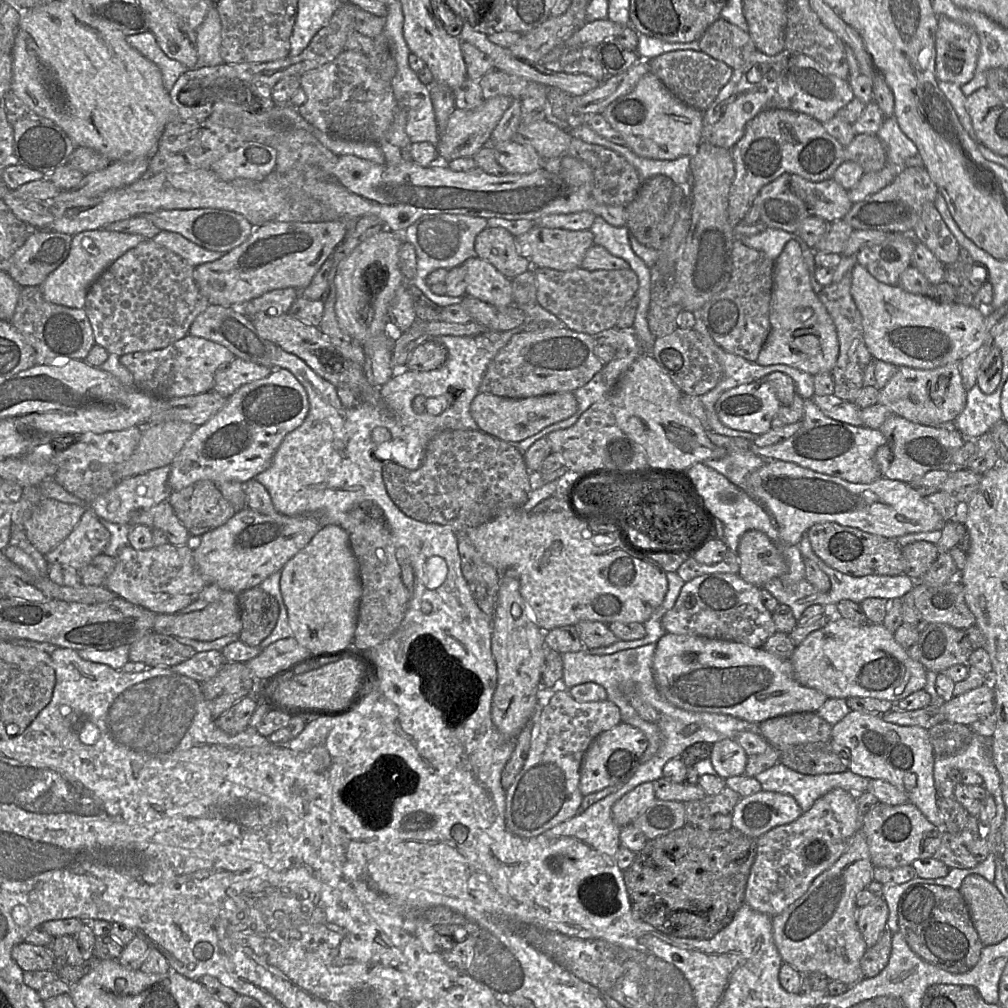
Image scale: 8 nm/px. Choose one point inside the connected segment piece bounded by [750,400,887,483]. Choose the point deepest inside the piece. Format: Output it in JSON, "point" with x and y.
{"point":[822,444]}

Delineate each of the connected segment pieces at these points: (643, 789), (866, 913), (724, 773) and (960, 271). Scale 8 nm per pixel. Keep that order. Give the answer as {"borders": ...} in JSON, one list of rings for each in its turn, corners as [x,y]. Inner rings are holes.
{"borders":[[[[645,782],[625,793],[612,806],[614,822],[624,827],[640,815],[656,799],[652,782]]],[[[880,895],[868,905],[857,909],[857,925],[868,948],[874,946],[887,929],[889,909]]],[[[725,738],[712,744],[710,761],[723,779],[744,775],[748,755],[734,738]]],[[[961,261],[945,265],[943,280],[956,291],[955,303],[971,306],[980,287],[988,281],[988,272],[979,263],[966,264]]]]}

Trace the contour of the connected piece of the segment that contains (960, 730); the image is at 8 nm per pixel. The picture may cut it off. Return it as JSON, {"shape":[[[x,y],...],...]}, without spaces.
{"shape":[[[947,721],[936,724],[928,732],[937,757],[960,754],[967,748],[973,735],[969,726]]]}

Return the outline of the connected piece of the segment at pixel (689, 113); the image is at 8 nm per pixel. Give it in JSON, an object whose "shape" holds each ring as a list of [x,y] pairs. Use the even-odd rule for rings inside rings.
{"shape":[[[651,72],[645,74],[628,94],[609,104],[602,115],[618,131],[636,155],[656,160],[673,160],[692,155],[701,140],[703,113],[679,100]]]}

